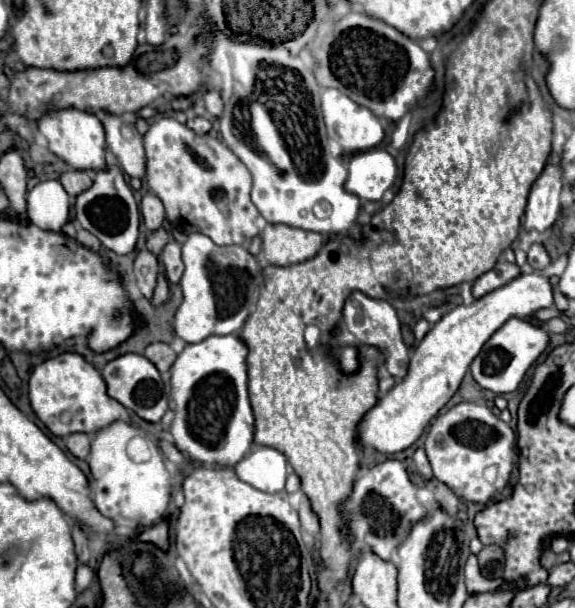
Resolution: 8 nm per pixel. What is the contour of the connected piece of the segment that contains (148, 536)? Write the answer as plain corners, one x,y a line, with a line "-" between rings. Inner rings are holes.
163,519
161,523
145,529
143,533
137,535
137,541
141,543
151,543
159,551
169,551
169,519

